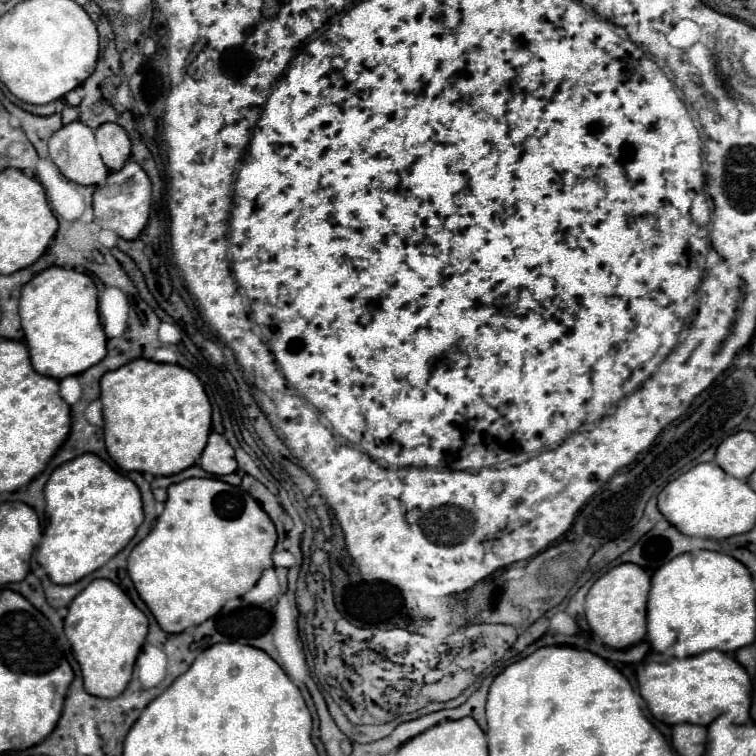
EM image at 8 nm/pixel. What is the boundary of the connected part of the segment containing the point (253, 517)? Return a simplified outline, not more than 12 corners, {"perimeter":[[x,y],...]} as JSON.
{"perimeter":[[219,478],[167,488],[129,572],[165,632],[271,568],[271,518]]}

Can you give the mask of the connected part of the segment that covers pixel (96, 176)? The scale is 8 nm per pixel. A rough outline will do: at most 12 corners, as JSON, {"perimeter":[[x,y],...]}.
{"perimeter":[[83,122],[49,138],[61,174],[81,186],[109,176],[95,136]]}

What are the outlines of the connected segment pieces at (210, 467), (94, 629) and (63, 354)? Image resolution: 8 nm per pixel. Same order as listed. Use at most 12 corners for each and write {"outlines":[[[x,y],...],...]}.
{"outlines":[[[219,432],[199,458],[209,474],[231,474],[237,470],[233,448]],[[111,580],[67,608],[85,690],[117,698],[147,616]],[[49,266],[21,290],[33,368],[55,380],[105,358],[89,274]]]}

